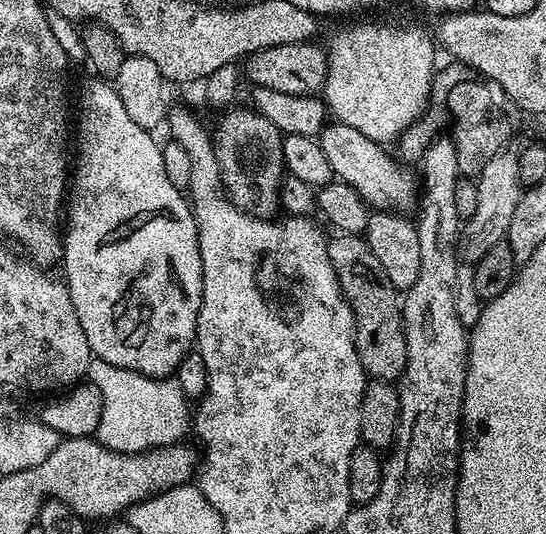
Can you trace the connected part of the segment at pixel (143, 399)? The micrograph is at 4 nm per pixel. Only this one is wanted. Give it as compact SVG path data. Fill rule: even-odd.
M91 358L88 379L100 389L100 397L104 397L96 438L108 449L139 455L153 447L181 443L187 438L185 435L191 434L192 403L184 389L180 389L177 378L142 375L139 371Z

